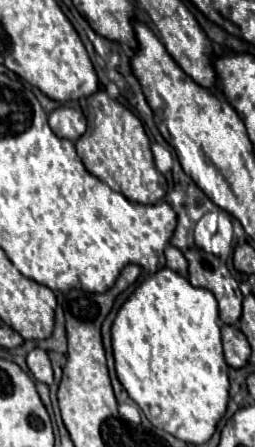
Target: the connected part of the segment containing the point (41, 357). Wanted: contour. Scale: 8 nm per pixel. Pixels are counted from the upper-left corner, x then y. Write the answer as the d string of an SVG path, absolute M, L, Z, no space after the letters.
M40 347L32 349L32 351L28 353L28 357L26 357L26 363L28 363L28 369L32 371L32 375L34 375L38 381L42 381L42 383L46 383L46 385L52 383L54 375L52 375L52 367L50 367L48 353L46 353L44 349L40 349Z

